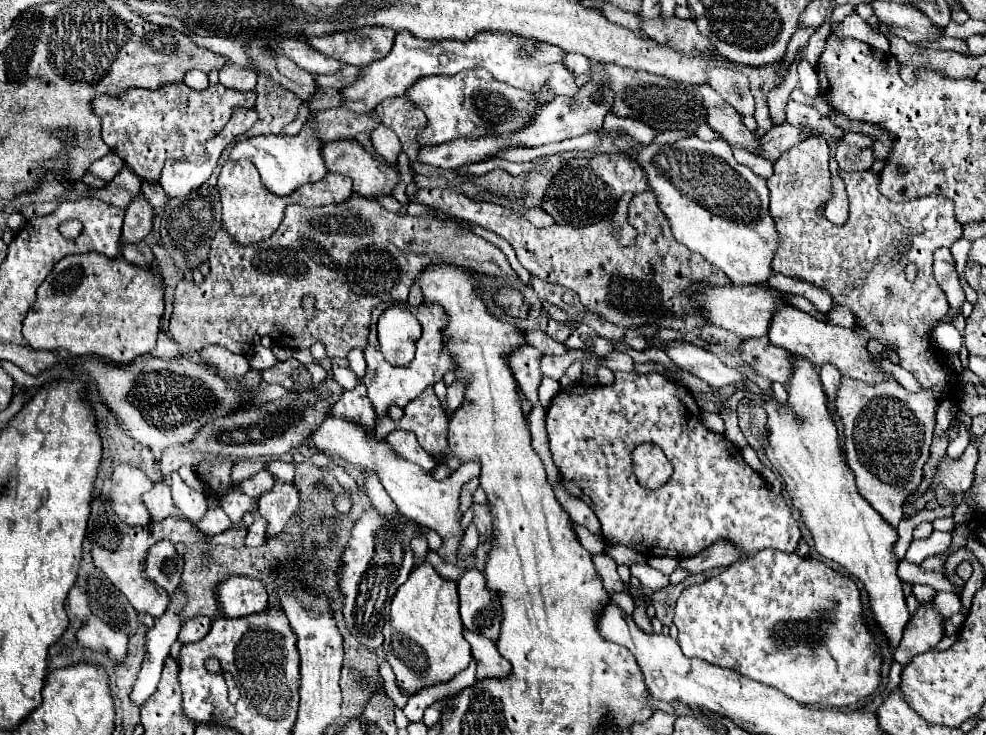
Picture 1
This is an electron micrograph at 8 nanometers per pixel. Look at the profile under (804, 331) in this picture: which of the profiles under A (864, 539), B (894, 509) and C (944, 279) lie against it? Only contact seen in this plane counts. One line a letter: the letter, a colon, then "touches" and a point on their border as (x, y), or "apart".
A: touches (806, 358)
B: touches (864, 380)
C: apart

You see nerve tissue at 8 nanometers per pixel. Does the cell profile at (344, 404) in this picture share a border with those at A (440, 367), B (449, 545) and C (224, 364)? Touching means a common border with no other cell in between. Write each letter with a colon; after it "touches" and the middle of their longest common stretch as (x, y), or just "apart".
A: touches (369, 399)
B: touches (351, 420)
C: apart

